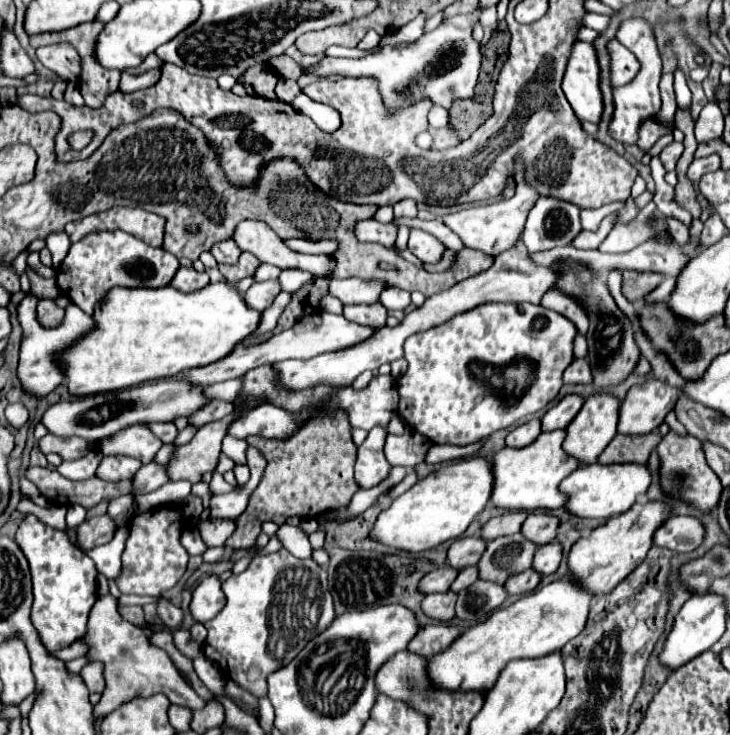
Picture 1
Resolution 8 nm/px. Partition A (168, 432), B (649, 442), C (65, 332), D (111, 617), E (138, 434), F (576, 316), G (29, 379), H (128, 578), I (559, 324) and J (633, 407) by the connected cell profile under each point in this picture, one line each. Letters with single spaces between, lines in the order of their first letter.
A
B
C G
D
E
F
H
I
J

